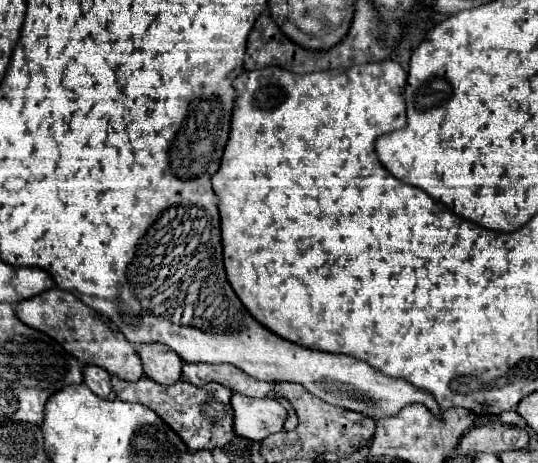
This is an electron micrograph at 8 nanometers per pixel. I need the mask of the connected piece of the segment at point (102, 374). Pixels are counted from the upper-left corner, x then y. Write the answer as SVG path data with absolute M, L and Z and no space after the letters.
M85 366L83 368L83 382L101 398L115 400L115 392L111 388L109 374L99 366Z

